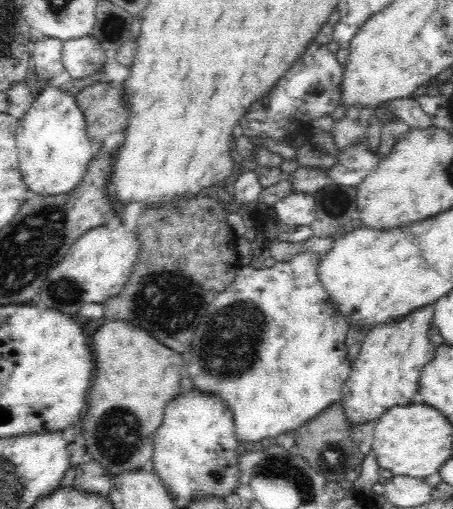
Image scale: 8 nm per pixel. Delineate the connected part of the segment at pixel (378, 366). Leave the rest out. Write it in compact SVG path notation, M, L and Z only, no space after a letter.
M435 305L421 306L408 314L393 318L389 323L374 326L366 334L360 355L351 367L350 379L342 389L342 398L346 400L343 410L350 423L362 423L378 420L384 412L392 406L410 406L418 400L418 382L424 369L435 357L437 347L430 341L430 332L433 323Z

